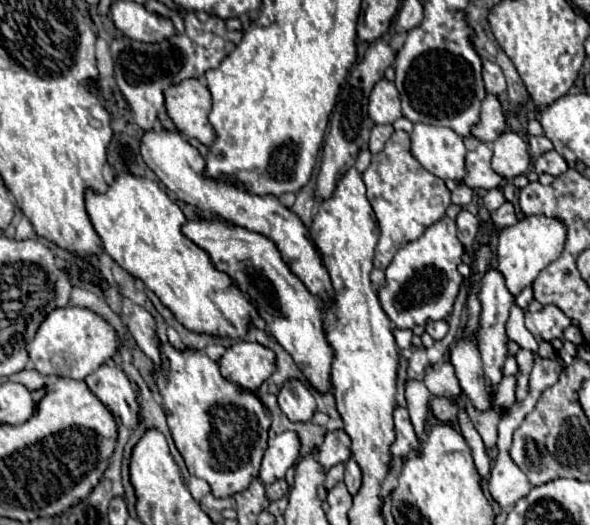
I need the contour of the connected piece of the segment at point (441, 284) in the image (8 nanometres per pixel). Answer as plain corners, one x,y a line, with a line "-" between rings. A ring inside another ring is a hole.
444,217
438,223
430,225
416,241
398,249
386,269
386,287
378,291
384,313
398,329
428,325
450,315
454,299
462,285
462,275
456,271
462,255
464,249
456,237
456,221
450,217

